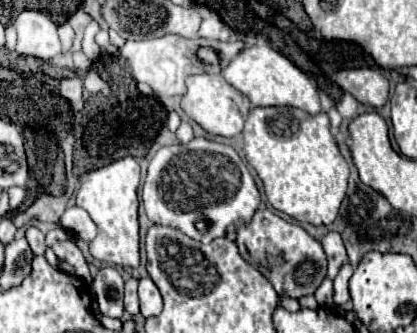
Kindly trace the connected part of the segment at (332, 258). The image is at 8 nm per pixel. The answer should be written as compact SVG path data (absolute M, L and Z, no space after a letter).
M329 231L325 233L321 239L319 239L325 255L327 255L327 261L329 261L329 271L327 271L327 279L335 279L339 267L347 261L347 253L345 253L345 245L343 245L343 239L337 231Z

